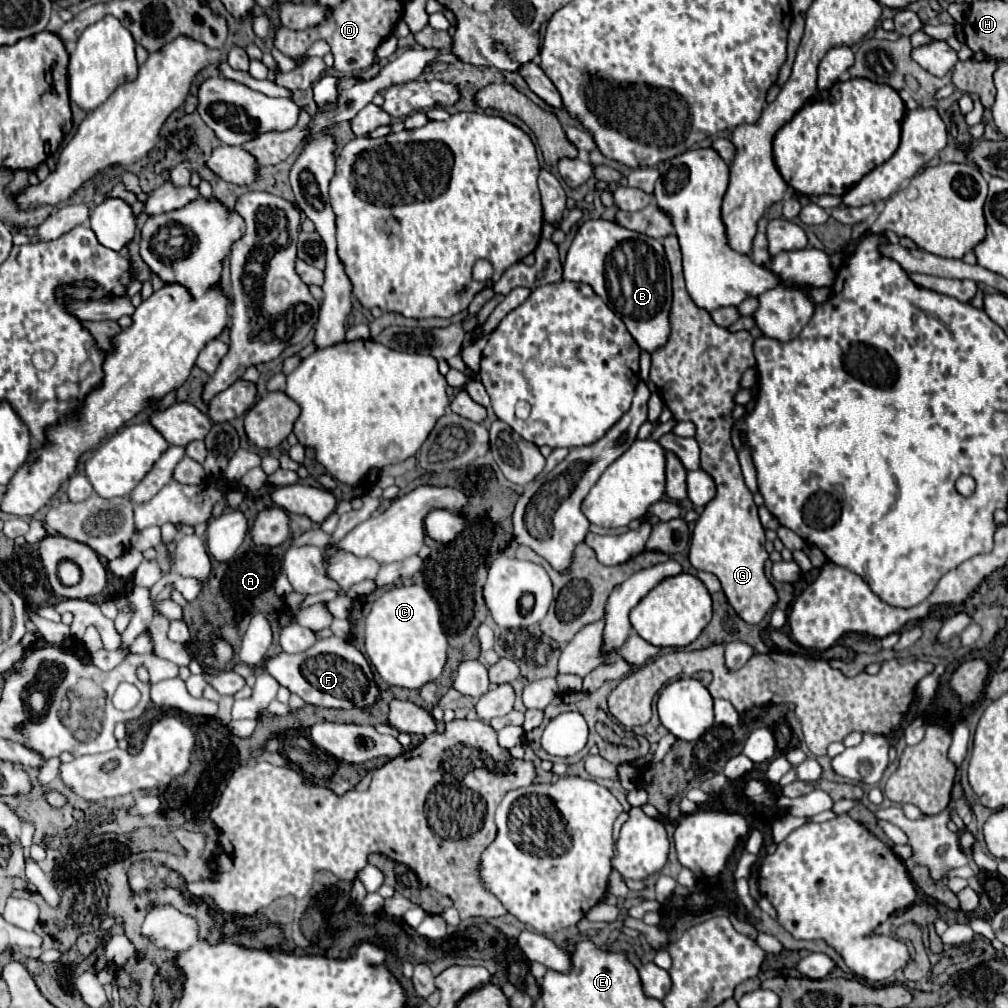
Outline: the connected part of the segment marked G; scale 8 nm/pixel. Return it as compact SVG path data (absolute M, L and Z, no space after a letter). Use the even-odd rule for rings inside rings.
M667 235L663 239L663 247L667 253L667 261L671 270L672 277L672 305L669 311L669 323L671 323L671 335L665 345L661 345L657 351L651 353L651 371L649 379L661 389L661 397L669 411L673 413L675 421L691 421L695 425L695 439L701 447L701 469L707 471L715 485L717 485L717 495L705 505L703 513L699 515L695 529L693 529L693 539L691 539L691 565L699 571L709 571L719 577L721 587L737 611L737 615L755 625L759 623L765 613L777 603L777 593L771 587L771 583L765 577L765 561L769 553L763 549L765 543L765 529L761 527L759 515L757 515L757 505L753 503L753 493L747 489L737 451L731 443L731 427L733 427L733 407L735 407L735 395L739 391L739 381L745 369L755 367L755 357L753 357L753 337L749 331L729 331L727 327L719 327L713 319L711 313L697 307L683 281L683 269L681 269L681 251L675 235Z

